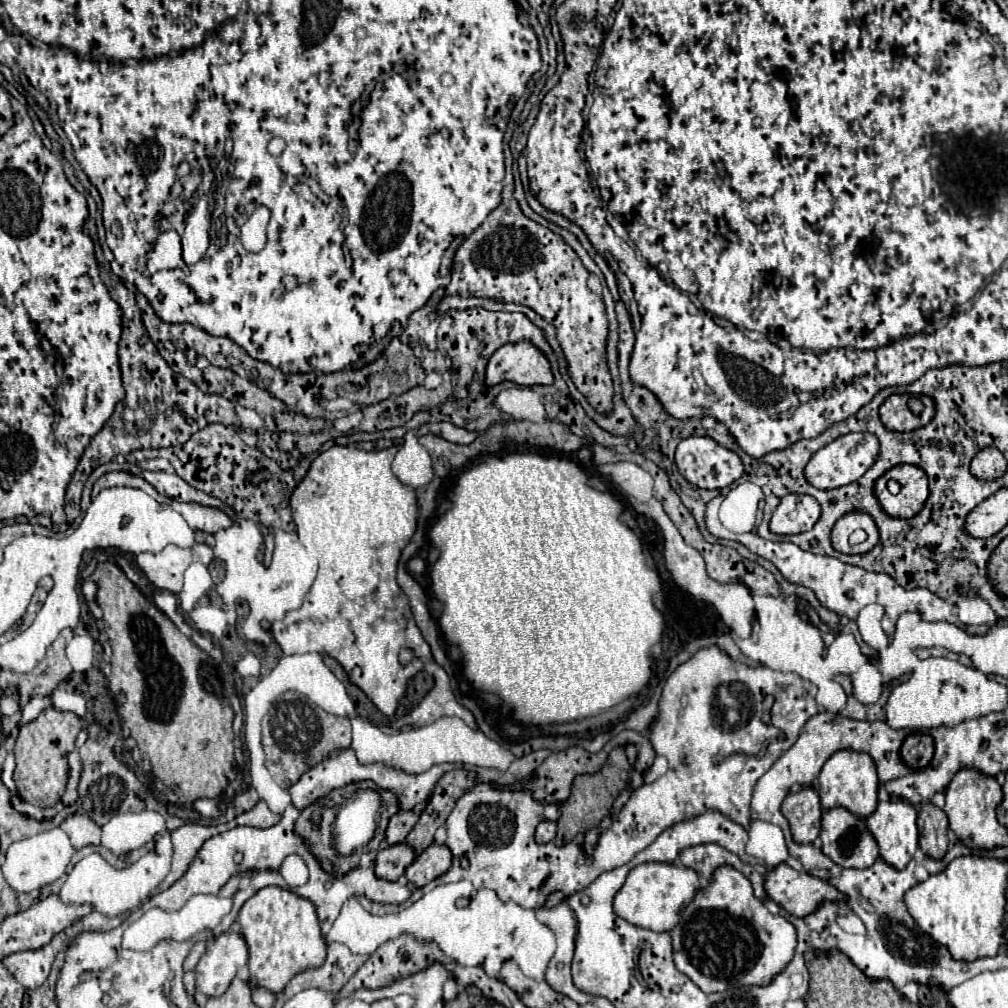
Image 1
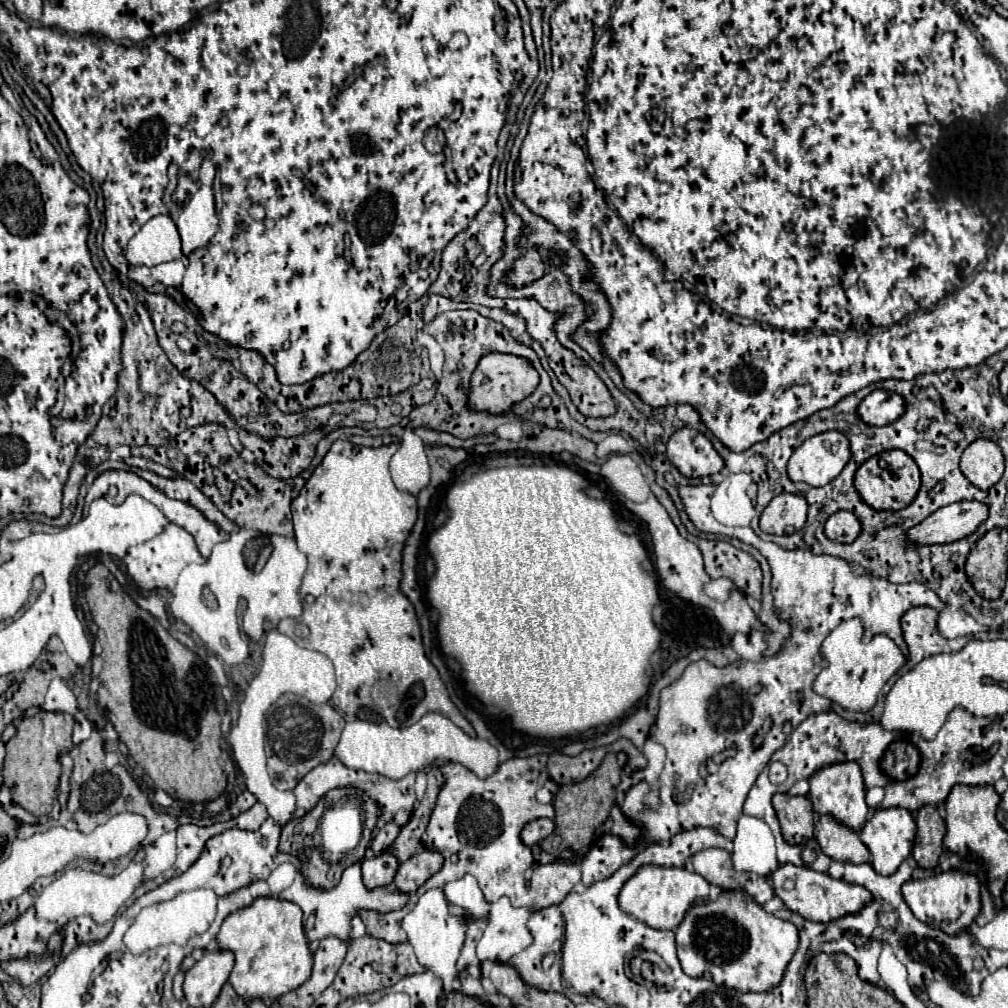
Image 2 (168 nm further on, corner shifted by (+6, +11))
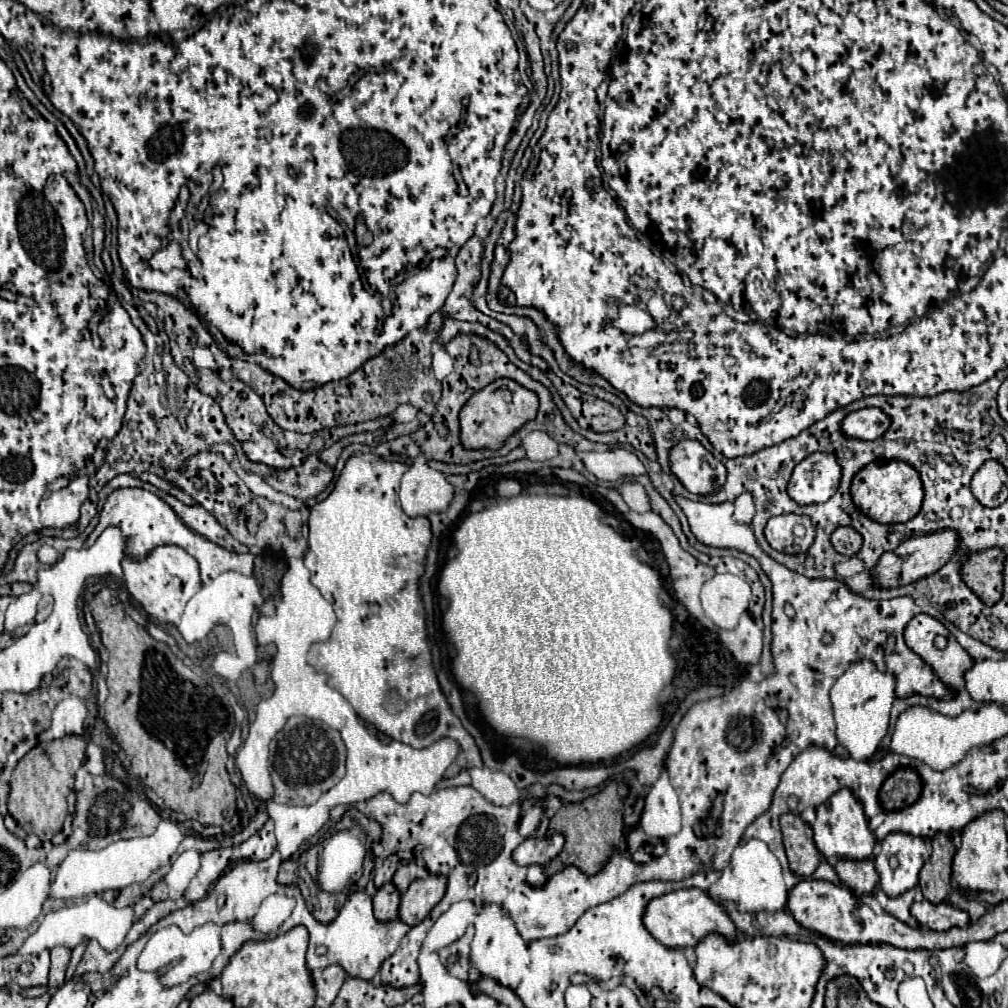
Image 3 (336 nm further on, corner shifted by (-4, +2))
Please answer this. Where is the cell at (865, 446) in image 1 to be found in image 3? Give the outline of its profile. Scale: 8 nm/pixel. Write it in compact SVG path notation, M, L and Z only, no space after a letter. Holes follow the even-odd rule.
M815 452L801 460L789 480L787 492L799 504L827 502L841 482L841 466L831 452Z

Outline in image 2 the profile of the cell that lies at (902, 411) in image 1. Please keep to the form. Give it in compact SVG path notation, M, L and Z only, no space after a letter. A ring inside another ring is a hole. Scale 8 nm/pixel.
M873 391L857 407L857 415L867 425L889 425L903 413L903 399L897 393Z

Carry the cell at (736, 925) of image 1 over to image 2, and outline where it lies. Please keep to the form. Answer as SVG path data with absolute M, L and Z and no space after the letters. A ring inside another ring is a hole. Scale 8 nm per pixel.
M723 891L717 901L705 901L691 907L683 923L675 929L675 939L681 967L689 977L709 977L713 983L737 989L741 993L765 993L775 989L781 983L785 969L799 947L797 927L791 925L789 921L781 921L775 915L763 911L743 891L735 893Z

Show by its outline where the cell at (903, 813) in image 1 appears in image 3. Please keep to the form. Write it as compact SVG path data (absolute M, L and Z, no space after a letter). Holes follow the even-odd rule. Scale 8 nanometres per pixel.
M891 832L879 842L875 868L881 876L881 890L887 896L899 896L917 886L919 870L931 856L931 846L925 838ZM891 858L897 858L897 868L891 868Z

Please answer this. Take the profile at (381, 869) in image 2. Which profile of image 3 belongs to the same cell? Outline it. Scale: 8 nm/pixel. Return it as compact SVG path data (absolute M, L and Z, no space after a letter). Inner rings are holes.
M387 882L385 886L377 888L375 898L373 898L373 910L377 920L395 920L399 914L399 902L401 902L401 892L393 882Z

